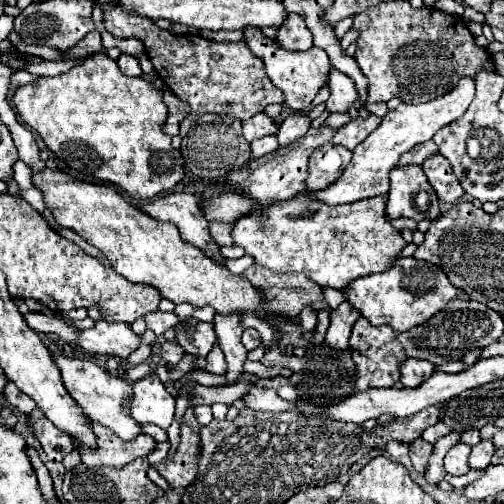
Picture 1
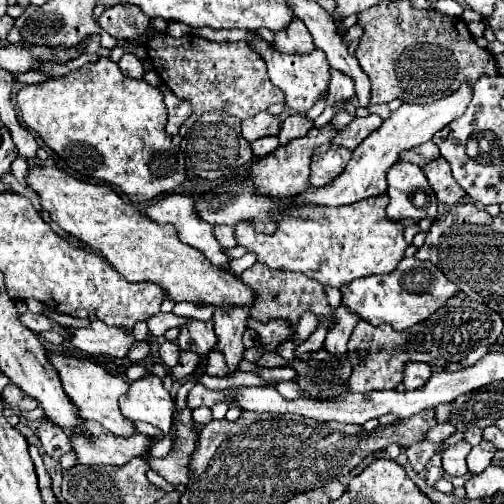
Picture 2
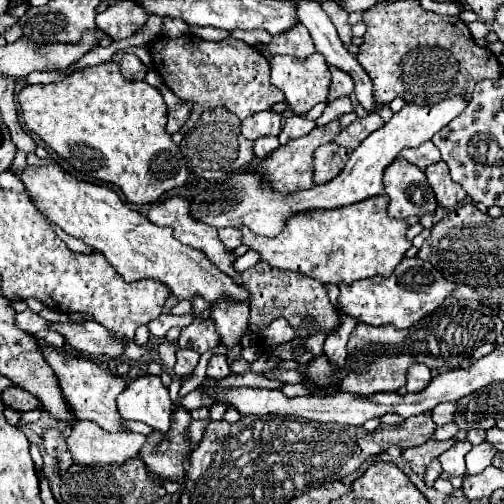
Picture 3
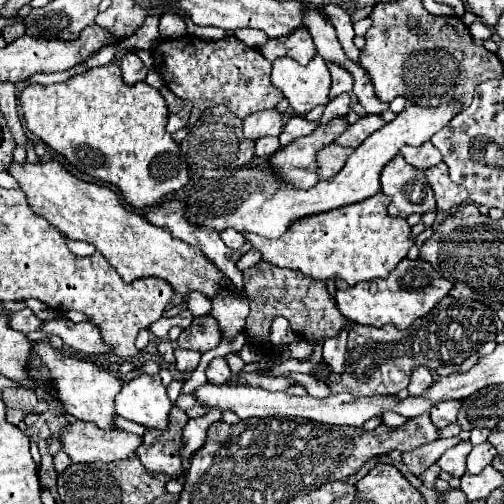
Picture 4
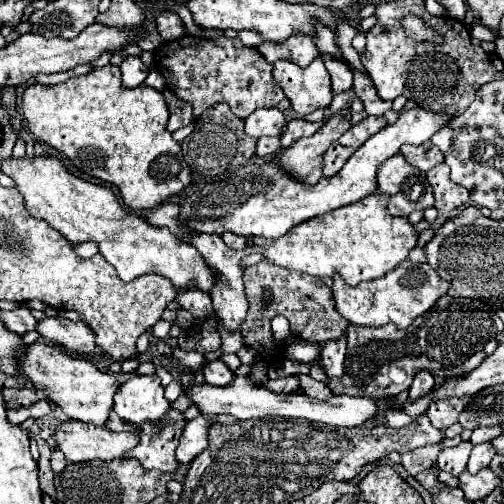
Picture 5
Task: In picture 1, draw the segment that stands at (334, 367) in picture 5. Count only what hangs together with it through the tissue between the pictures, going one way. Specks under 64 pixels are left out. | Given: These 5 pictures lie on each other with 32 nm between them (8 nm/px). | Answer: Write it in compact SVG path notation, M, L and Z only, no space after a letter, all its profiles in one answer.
M340 304L336 310L332 310L330 316L330 328L326 332L326 344L332 350L346 350L348 348L348 338L352 332L352 326L356 324L356 320L360 318L358 312L352 312L352 308L348 308L348 304Z

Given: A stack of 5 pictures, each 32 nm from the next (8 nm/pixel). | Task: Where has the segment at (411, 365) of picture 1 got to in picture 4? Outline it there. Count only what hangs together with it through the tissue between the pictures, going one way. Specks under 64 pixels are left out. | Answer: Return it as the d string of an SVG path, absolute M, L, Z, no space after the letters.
M416 368L416 372L412 372L408 394L420 396L424 390L428 390L432 386L432 382L434 382L434 378L432 378L432 372L428 368Z

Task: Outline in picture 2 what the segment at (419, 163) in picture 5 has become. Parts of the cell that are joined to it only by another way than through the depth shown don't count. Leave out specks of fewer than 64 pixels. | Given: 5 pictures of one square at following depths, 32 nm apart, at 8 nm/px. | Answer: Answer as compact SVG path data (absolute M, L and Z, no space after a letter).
M424 142L424 144L416 146L416 148L404 150L404 152L400 154L400 158L402 158L404 162L412 162L412 164L418 164L420 168L424 168L424 166L430 164L432 160L440 158L440 152L438 152L436 144L432 144L432 142Z

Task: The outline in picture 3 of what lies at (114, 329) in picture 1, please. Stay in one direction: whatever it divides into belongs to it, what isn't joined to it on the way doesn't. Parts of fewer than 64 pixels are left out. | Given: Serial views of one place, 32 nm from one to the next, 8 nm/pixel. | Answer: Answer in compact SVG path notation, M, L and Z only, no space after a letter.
M86 320L84 324L52 322L48 324L48 330L58 332L74 350L120 358L120 340L108 336L108 332L104 332L104 328L100 328L100 324L96 324L94 320Z

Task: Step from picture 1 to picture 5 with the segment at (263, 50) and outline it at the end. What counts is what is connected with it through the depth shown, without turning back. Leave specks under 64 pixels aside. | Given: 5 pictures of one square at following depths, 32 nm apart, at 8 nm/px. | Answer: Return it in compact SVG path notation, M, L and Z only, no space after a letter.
M320 58L306 68L288 64L288 60L278 60L274 64L274 76L290 98L292 110L300 116L306 116L316 108L328 108L332 102L332 86Z

